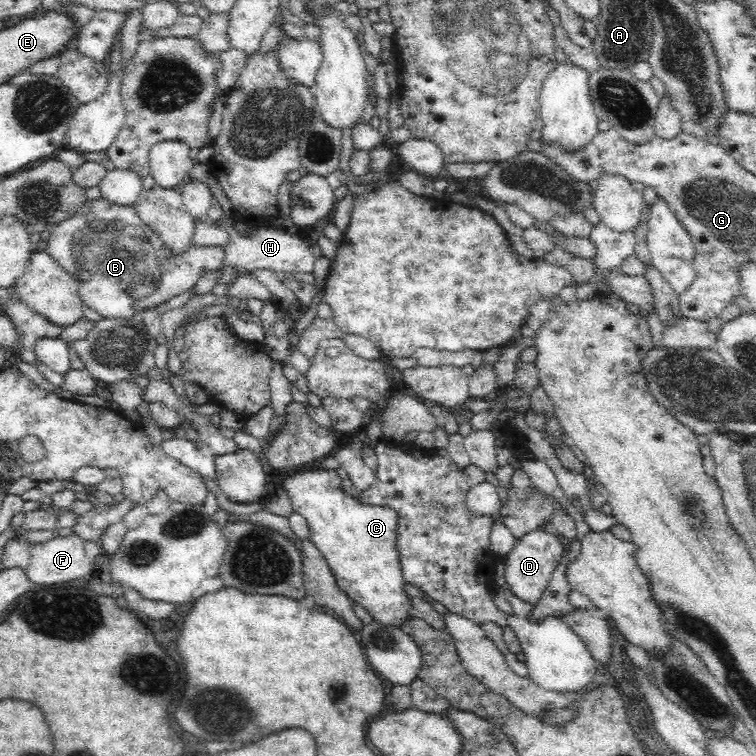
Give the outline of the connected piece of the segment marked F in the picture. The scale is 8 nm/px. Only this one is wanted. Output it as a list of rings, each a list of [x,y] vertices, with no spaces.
[[[75,533],[57,536],[31,547],[25,573],[33,586],[48,586],[60,582],[78,582],[94,568],[86,557],[84,541]]]

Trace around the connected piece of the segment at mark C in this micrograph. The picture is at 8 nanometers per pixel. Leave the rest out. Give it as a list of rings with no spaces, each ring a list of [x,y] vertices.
[[[320,468],[292,471],[284,474],[280,487],[290,499],[292,510],[301,514],[308,523],[309,540],[326,559],[338,590],[343,591],[351,600],[364,606],[373,616],[374,621],[386,626],[400,627],[402,622],[410,616],[410,599],[402,587],[405,579],[402,578],[400,555],[397,551],[397,511],[390,507],[361,503],[358,498],[349,496],[342,486],[341,470]]]

